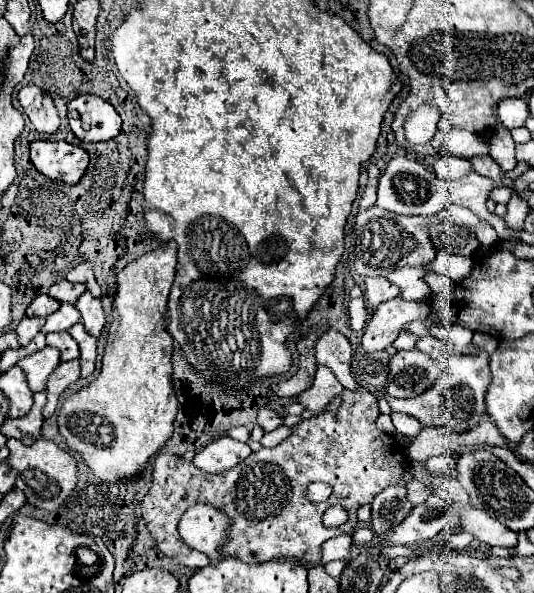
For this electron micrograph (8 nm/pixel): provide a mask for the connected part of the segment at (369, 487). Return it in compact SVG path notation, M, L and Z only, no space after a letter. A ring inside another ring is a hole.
M344 389L342 405L336 411L324 411L308 421L296 423L292 433L280 445L272 449L262 447L234 469L220 475L206 473L178 455L160 453L154 461L152 487L142 499L142 517L156 539L156 547L166 557L176 557L190 569L204 567L208 559L200 551L188 547L180 539L176 527L188 505L214 497L214 505L224 509L234 525L232 541L224 545L224 553L232 553L248 563L264 563L272 559L320 563L320 545L342 533L352 535L360 505L370 503L388 485L396 483L404 469L408 469L402 445L398 441L394 445L392 435L376 429L374 421L378 413L376 397L368 389ZM314 481L328 483L334 489L334 495L324 503L312 503L306 497L306 491ZM336 503L348 509L348 521L340 529L330 531L322 525L322 513Z

